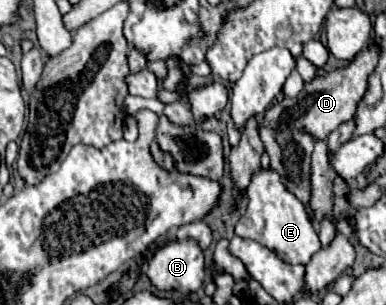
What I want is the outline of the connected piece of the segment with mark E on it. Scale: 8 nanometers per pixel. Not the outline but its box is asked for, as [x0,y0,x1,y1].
[236,170,320,264]

